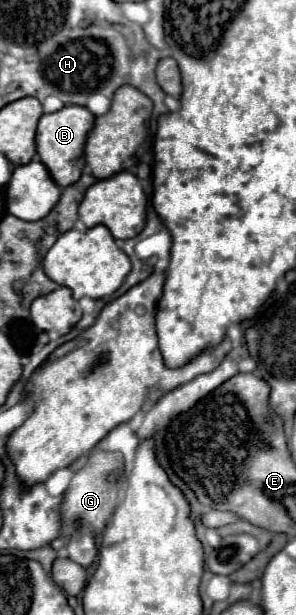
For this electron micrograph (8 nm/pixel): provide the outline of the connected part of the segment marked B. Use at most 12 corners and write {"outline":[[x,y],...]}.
{"outline":[[87,107],[39,119],[37,155],[57,185],[79,181],[95,125]]}

